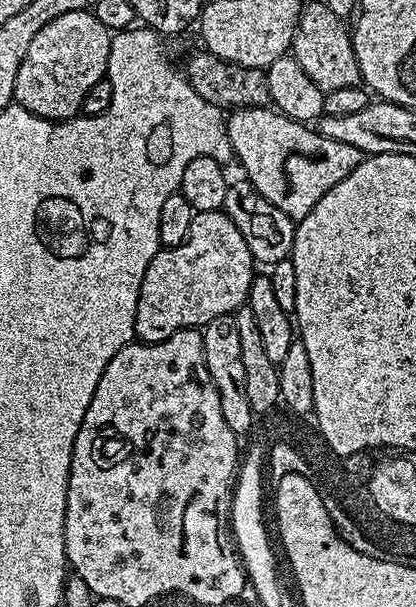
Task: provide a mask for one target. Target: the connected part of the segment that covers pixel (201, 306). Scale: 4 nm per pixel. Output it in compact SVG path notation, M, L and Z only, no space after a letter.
M224 209L199 210L191 220L191 232L187 240L178 246L158 250L143 272L143 284L139 288L139 304L135 308L135 335L143 342L162 342L175 332L190 328L204 328L215 316L236 315L249 300L249 289L255 277L255 261L242 232L235 226Z

